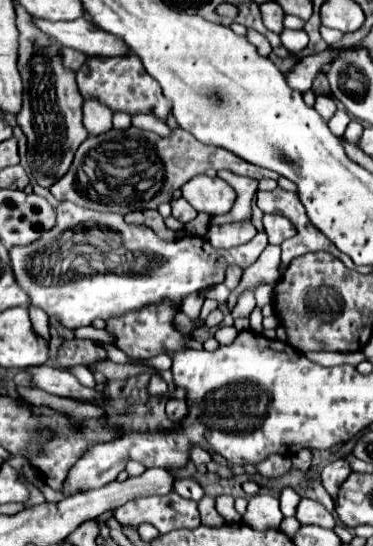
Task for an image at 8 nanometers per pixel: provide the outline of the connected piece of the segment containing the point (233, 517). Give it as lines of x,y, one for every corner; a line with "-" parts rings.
219,495
217,497
217,511
219,511
219,515
229,523
229,521
239,521
241,519
241,515
235,511
235,507
233,507
233,497
231,495

